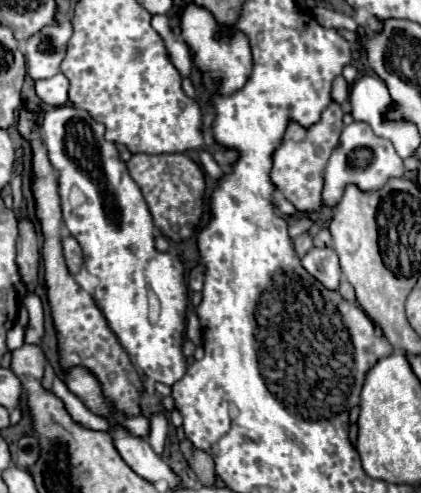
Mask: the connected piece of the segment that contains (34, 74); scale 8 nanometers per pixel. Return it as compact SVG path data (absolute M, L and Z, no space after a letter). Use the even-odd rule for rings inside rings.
M62 19L58 25L48 25L22 43L28 75L34 81L54 77L60 71L60 63L66 55L66 45L70 37L72 25L70 21Z

